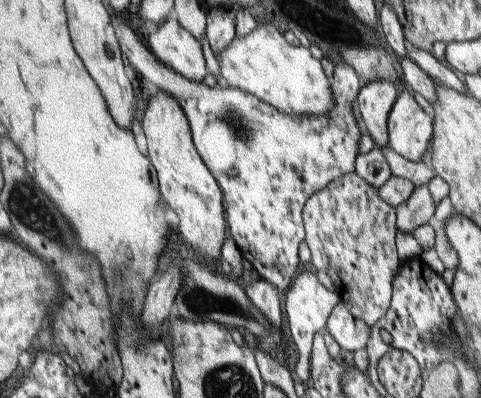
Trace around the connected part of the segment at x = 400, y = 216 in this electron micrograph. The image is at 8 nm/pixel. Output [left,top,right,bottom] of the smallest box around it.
[395,184,437,234]

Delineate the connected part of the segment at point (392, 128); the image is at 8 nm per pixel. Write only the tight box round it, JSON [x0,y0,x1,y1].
[387,90,433,162]

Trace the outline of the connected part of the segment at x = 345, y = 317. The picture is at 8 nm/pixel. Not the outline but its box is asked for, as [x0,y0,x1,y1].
[325,304,369,350]

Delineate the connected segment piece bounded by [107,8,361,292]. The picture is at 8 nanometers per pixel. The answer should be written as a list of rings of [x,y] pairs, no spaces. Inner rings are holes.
[[[109,10],[109,20],[115,32],[115,38],[119,42],[121,52],[127,56],[127,62],[133,66],[139,78],[147,78],[151,84],[161,88],[163,92],[169,92],[185,112],[189,120],[189,132],[193,146],[197,148],[197,154],[201,156],[207,170],[213,174],[217,186],[221,188],[221,202],[225,212],[225,222],[229,228],[229,236],[235,240],[237,250],[241,252],[241,260],[251,266],[251,270],[265,280],[267,284],[275,284],[277,292],[283,292],[289,288],[291,280],[297,274],[297,248],[305,238],[301,210],[309,196],[313,196],[317,190],[323,188],[323,184],[329,184],[337,176],[355,172],[355,156],[359,154],[359,126],[353,116],[353,102],[357,102],[359,94],[359,78],[355,70],[351,70],[345,64],[335,64],[335,70],[329,78],[331,88],[331,108],[327,112],[319,114],[287,114],[279,112],[271,104],[259,100],[257,96],[243,92],[239,88],[219,88],[217,84],[205,86],[203,82],[191,82],[177,74],[175,70],[165,68],[157,62],[155,54],[141,46],[133,34],[133,30],[123,22],[119,14]]]

